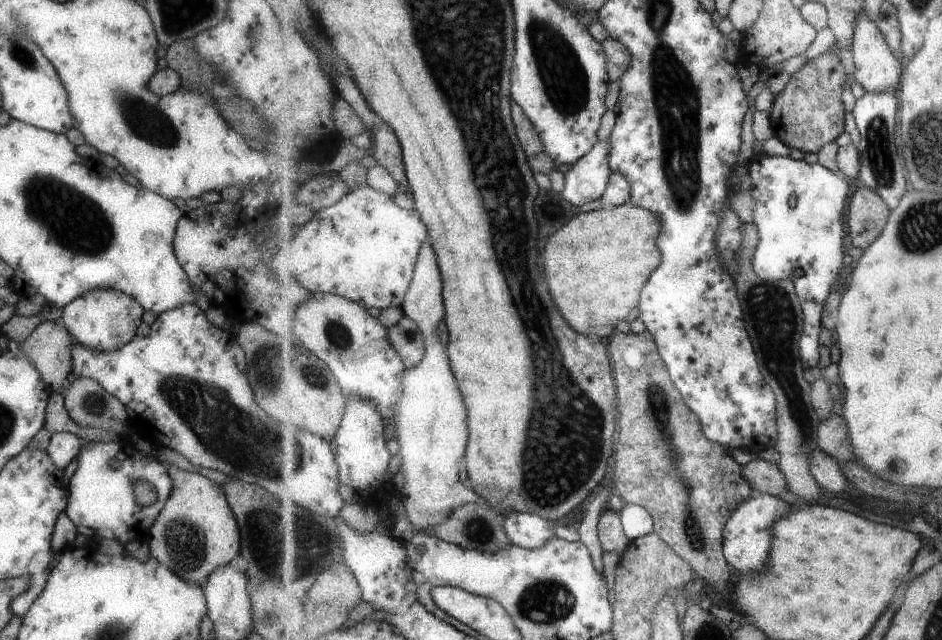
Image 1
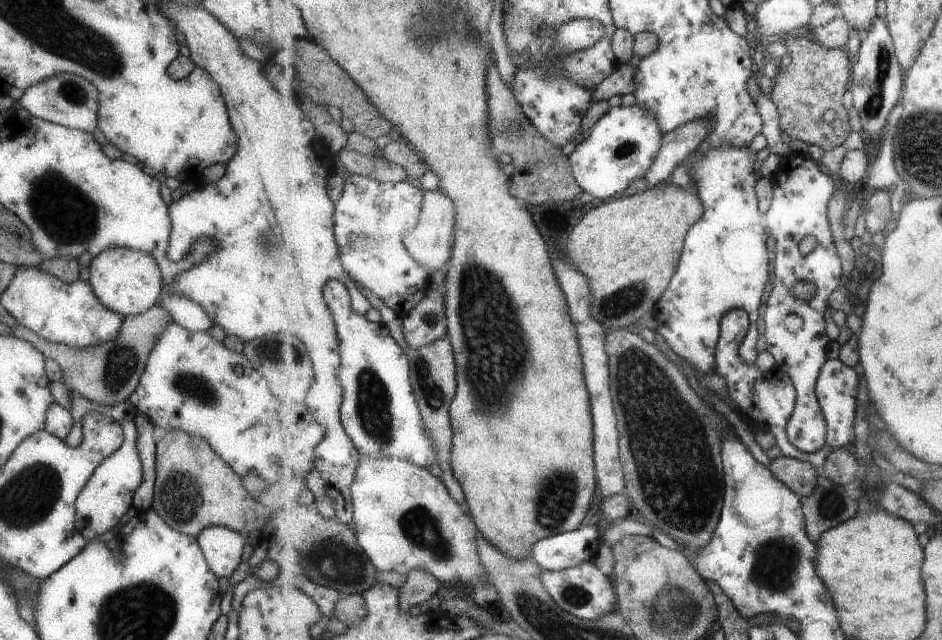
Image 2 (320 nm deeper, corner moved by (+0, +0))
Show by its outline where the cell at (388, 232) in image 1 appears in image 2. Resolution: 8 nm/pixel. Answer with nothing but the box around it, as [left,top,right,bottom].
[335,175,437,320]

